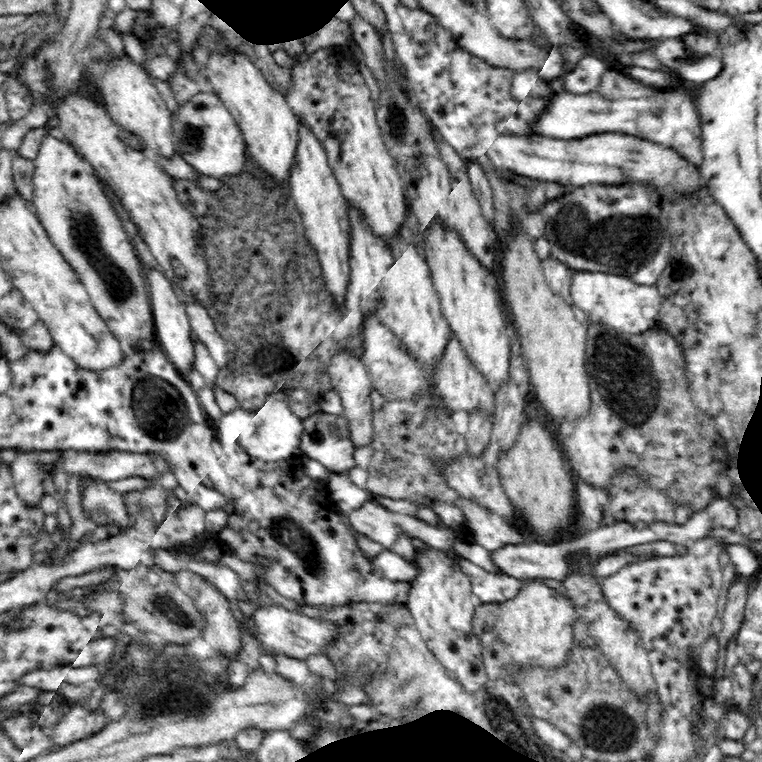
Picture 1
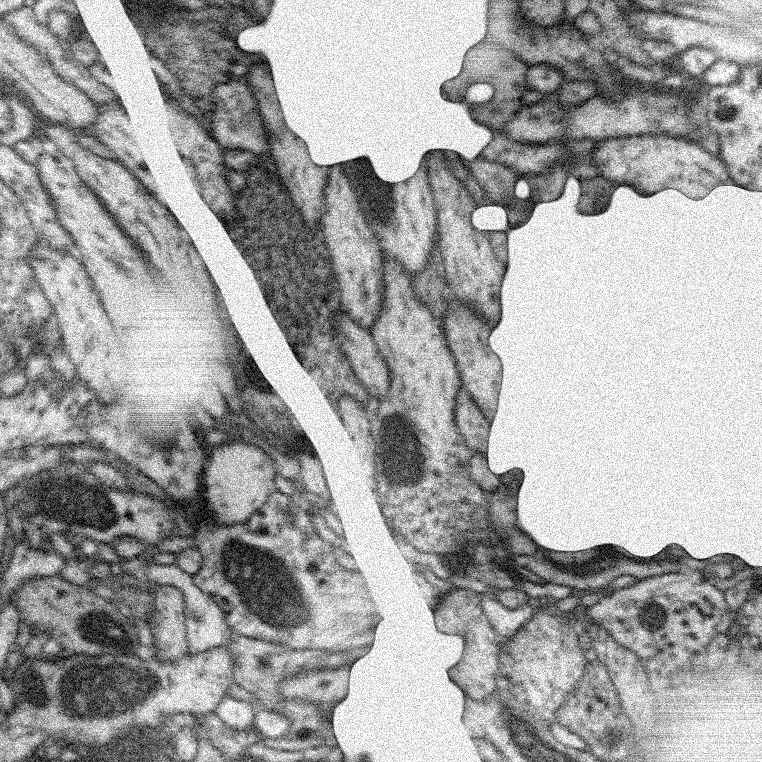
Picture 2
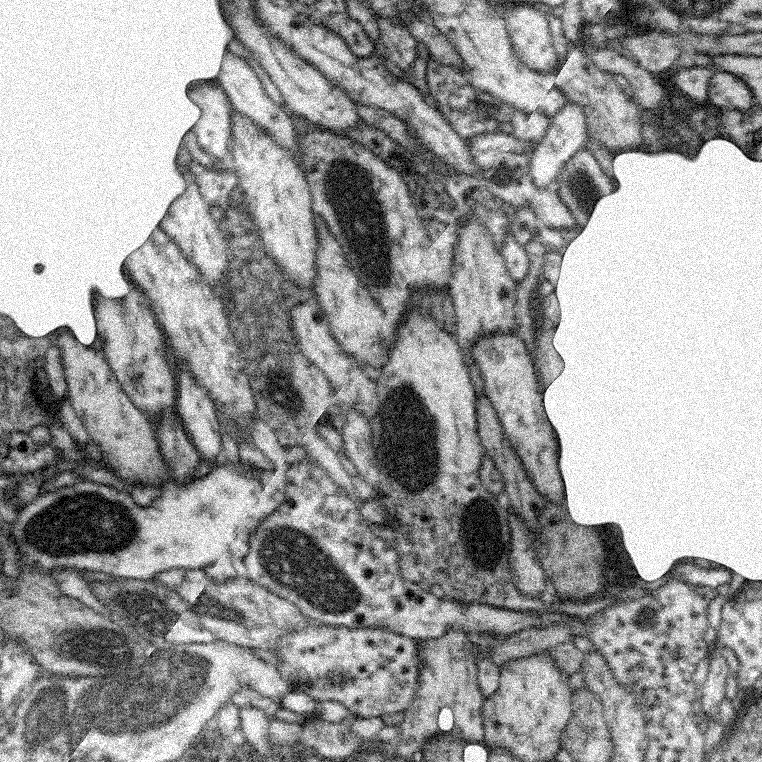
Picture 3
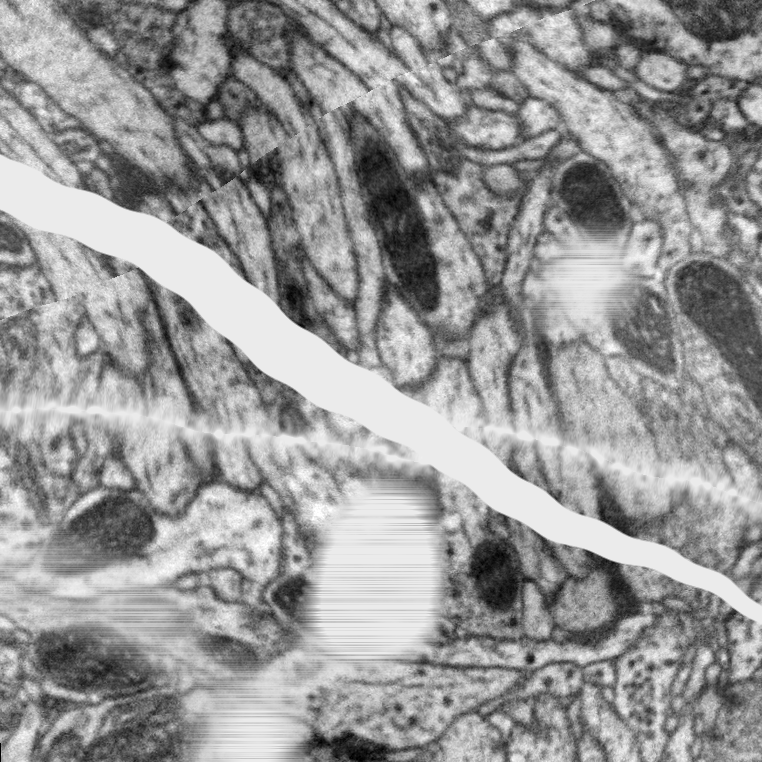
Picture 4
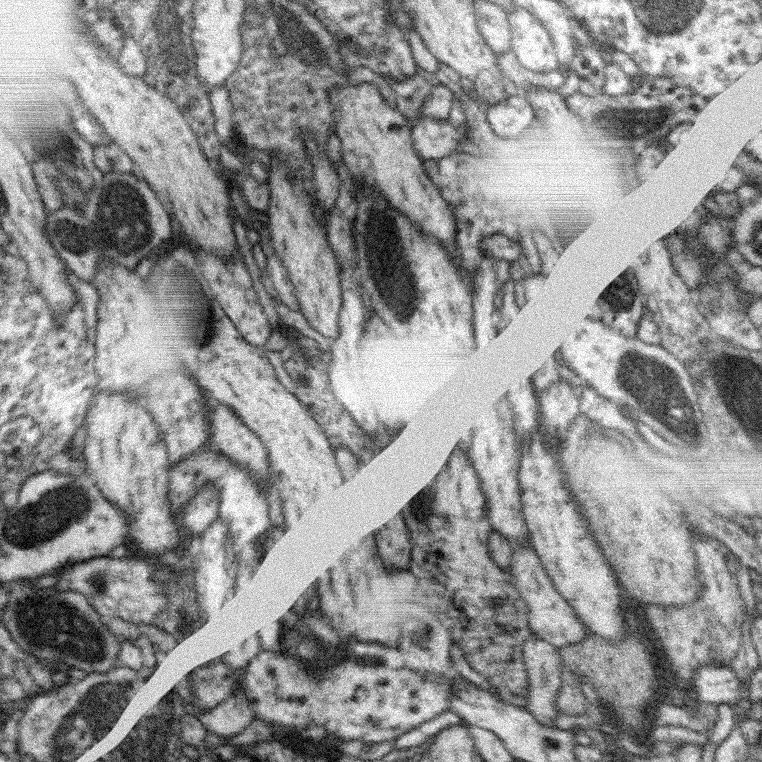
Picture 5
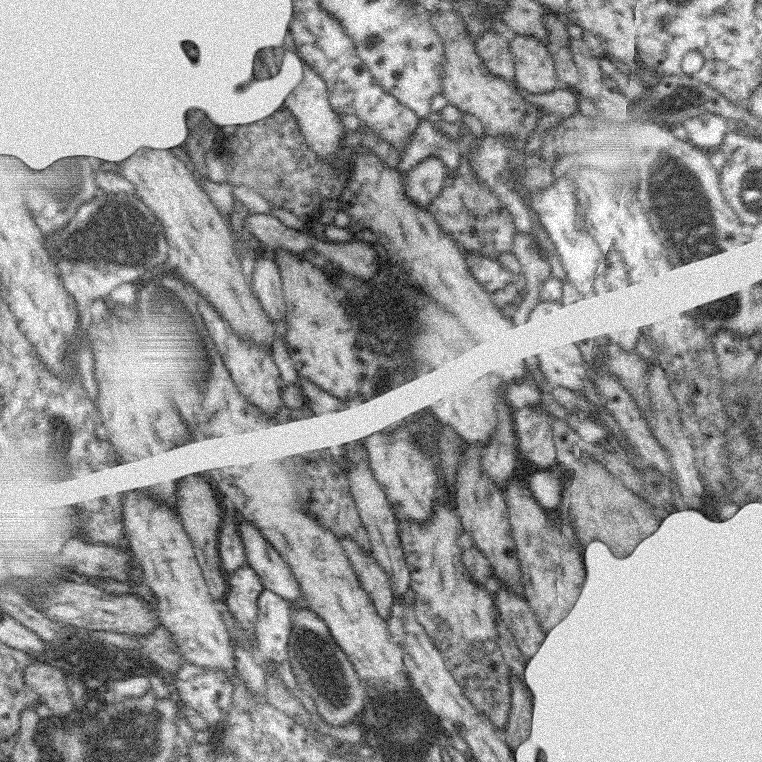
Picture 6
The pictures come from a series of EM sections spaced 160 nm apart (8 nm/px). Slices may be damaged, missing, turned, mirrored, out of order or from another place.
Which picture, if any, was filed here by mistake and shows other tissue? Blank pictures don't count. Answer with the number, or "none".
none

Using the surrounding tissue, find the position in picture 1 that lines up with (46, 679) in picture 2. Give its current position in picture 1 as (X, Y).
(89, 654)

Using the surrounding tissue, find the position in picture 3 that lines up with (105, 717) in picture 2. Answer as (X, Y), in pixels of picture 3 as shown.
(144, 705)

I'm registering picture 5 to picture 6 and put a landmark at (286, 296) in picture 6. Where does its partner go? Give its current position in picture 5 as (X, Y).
(290, 280)

